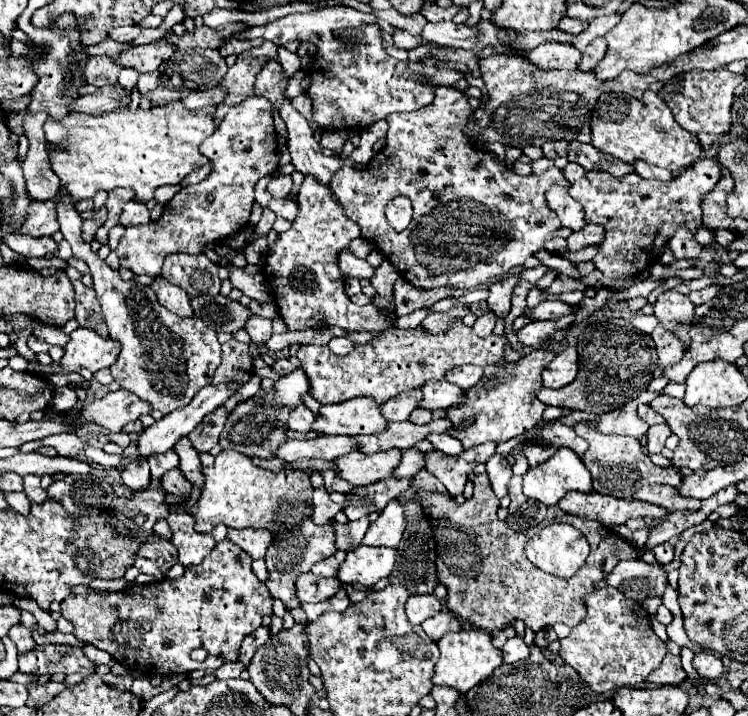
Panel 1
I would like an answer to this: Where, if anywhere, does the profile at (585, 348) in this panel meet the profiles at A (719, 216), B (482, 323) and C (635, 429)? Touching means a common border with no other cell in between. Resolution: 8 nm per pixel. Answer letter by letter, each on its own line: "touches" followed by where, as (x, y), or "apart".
A: apart
B: apart
C: touches (624, 403)

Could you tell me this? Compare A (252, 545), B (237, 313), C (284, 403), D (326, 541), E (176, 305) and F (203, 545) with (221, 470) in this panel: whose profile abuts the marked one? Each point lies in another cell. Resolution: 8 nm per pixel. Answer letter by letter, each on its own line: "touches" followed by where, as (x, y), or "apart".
A: touches (251, 528)
B: apart
C: touches (238, 451)
D: touches (293, 526)
E: apart
F: touches (191, 515)

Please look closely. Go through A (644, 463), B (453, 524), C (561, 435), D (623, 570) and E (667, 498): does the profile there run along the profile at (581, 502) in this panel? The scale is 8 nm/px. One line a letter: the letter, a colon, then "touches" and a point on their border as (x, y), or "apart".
A: touches (611, 495)
B: touches (591, 519)
C: apart
D: apart
E: touches (651, 503)

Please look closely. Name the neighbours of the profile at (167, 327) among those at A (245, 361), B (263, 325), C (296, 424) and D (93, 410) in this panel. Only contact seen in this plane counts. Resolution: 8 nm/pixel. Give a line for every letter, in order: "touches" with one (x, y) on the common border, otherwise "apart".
A: touches (218, 365)
B: apart
C: apart
D: touches (138, 396)

